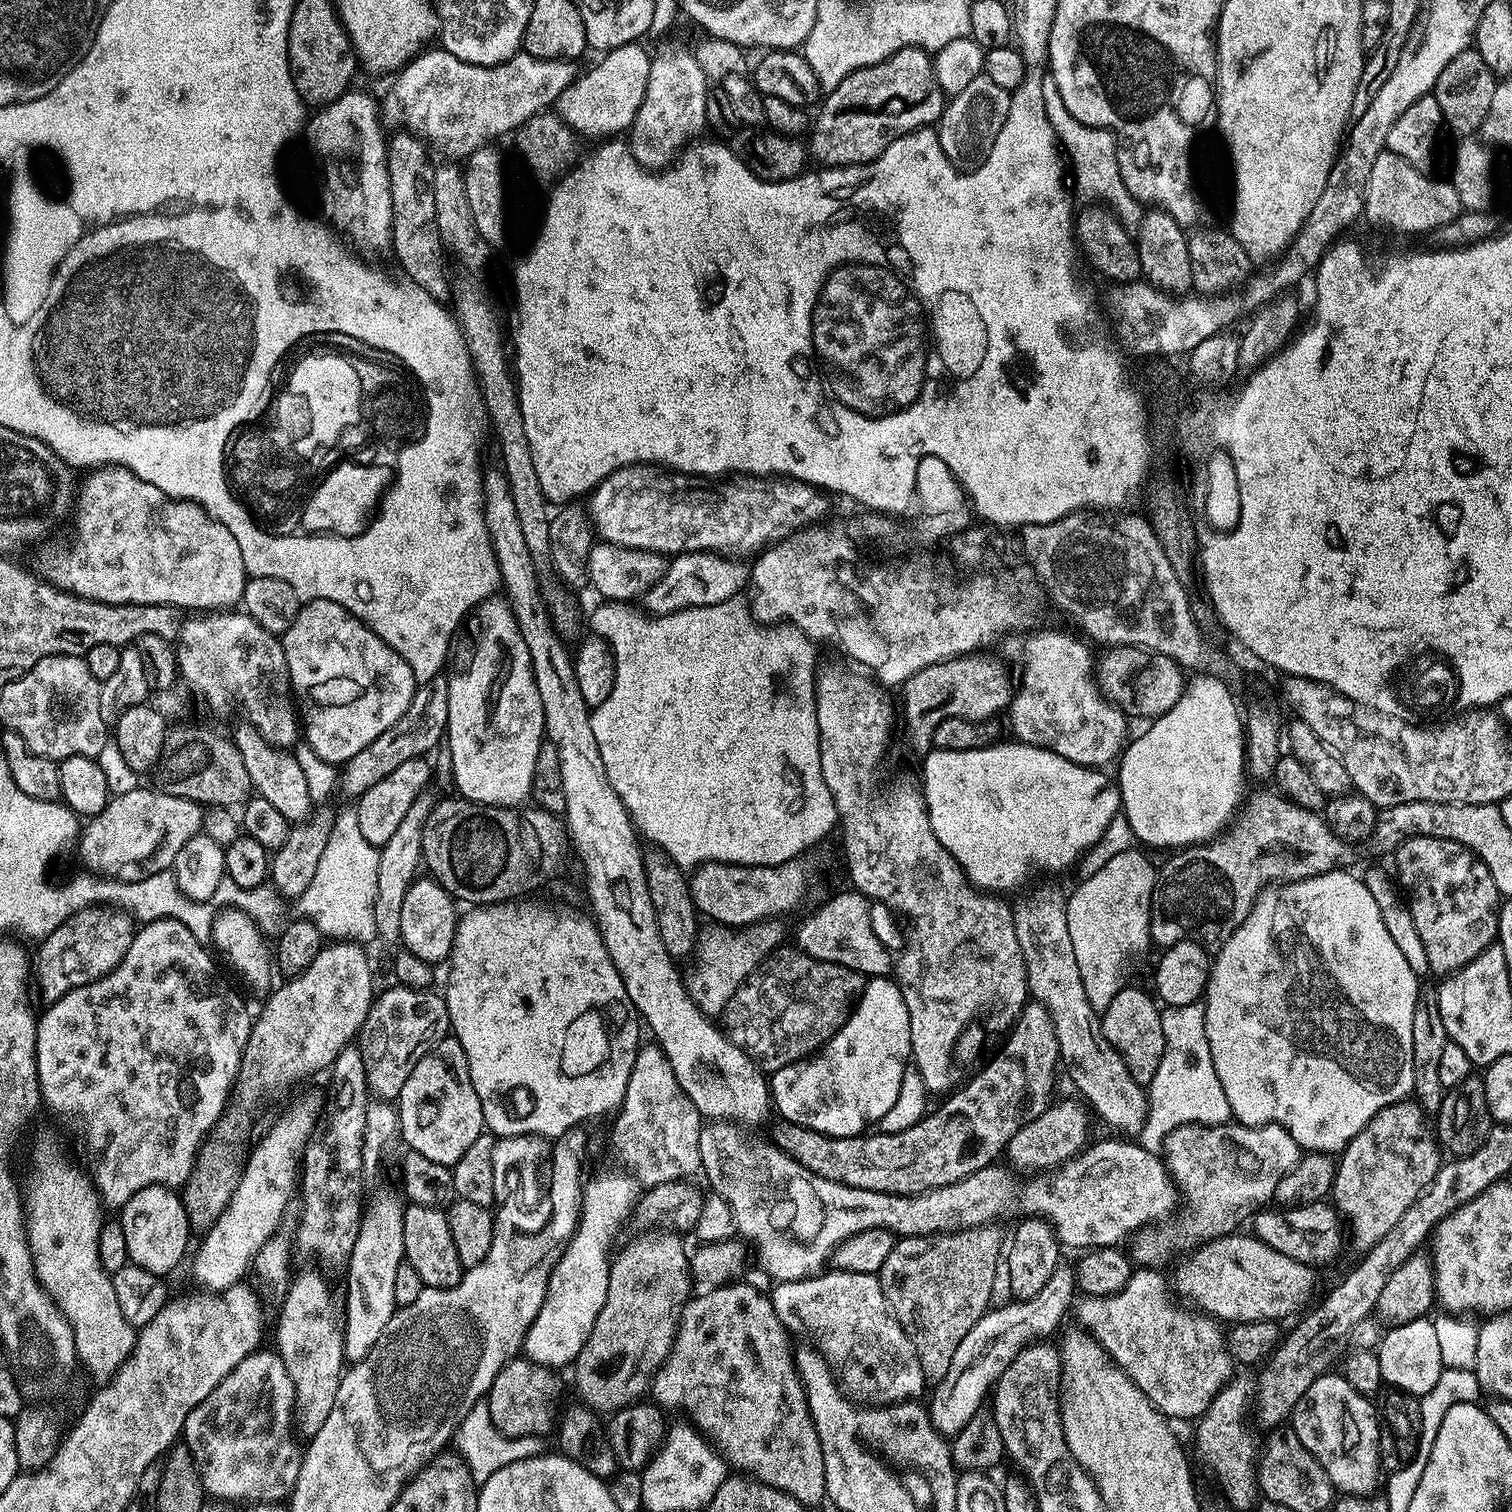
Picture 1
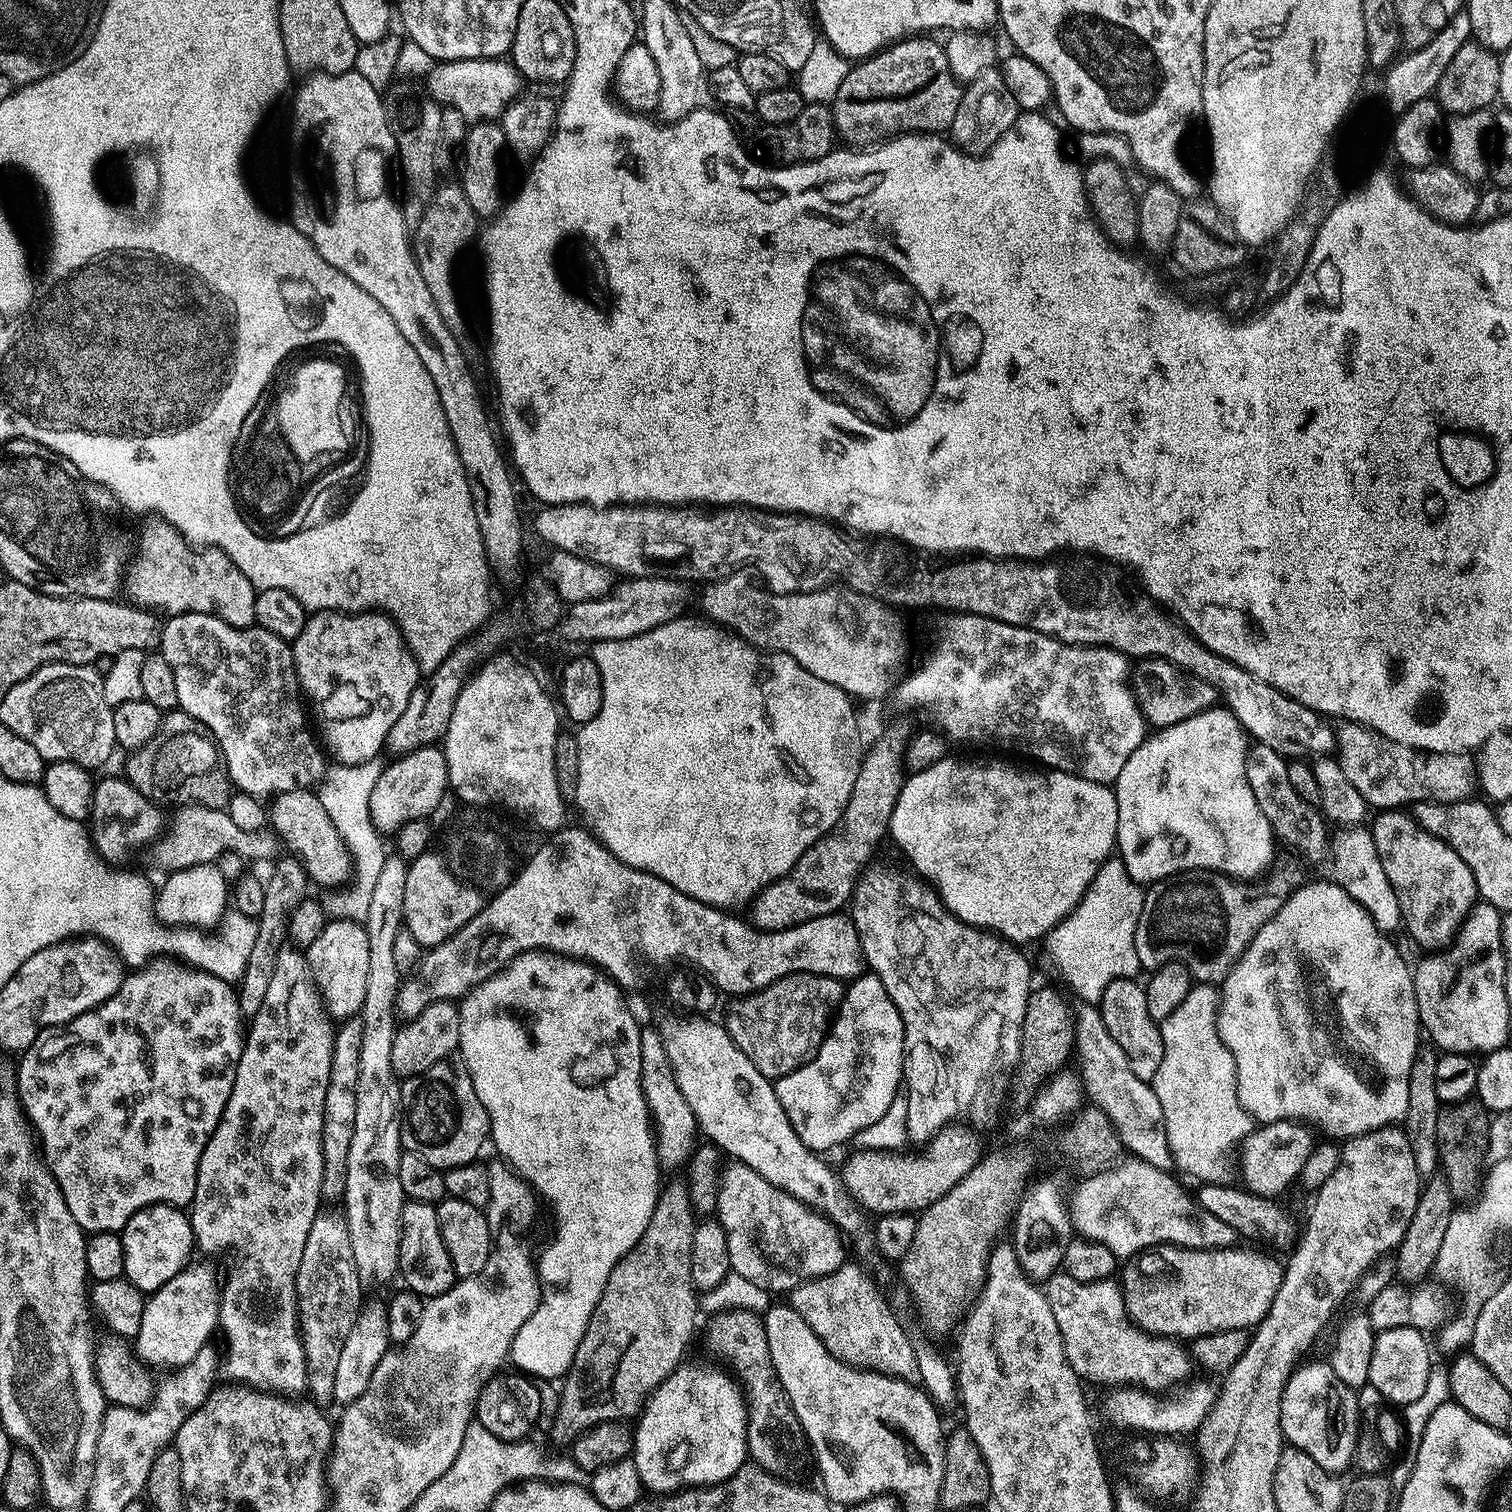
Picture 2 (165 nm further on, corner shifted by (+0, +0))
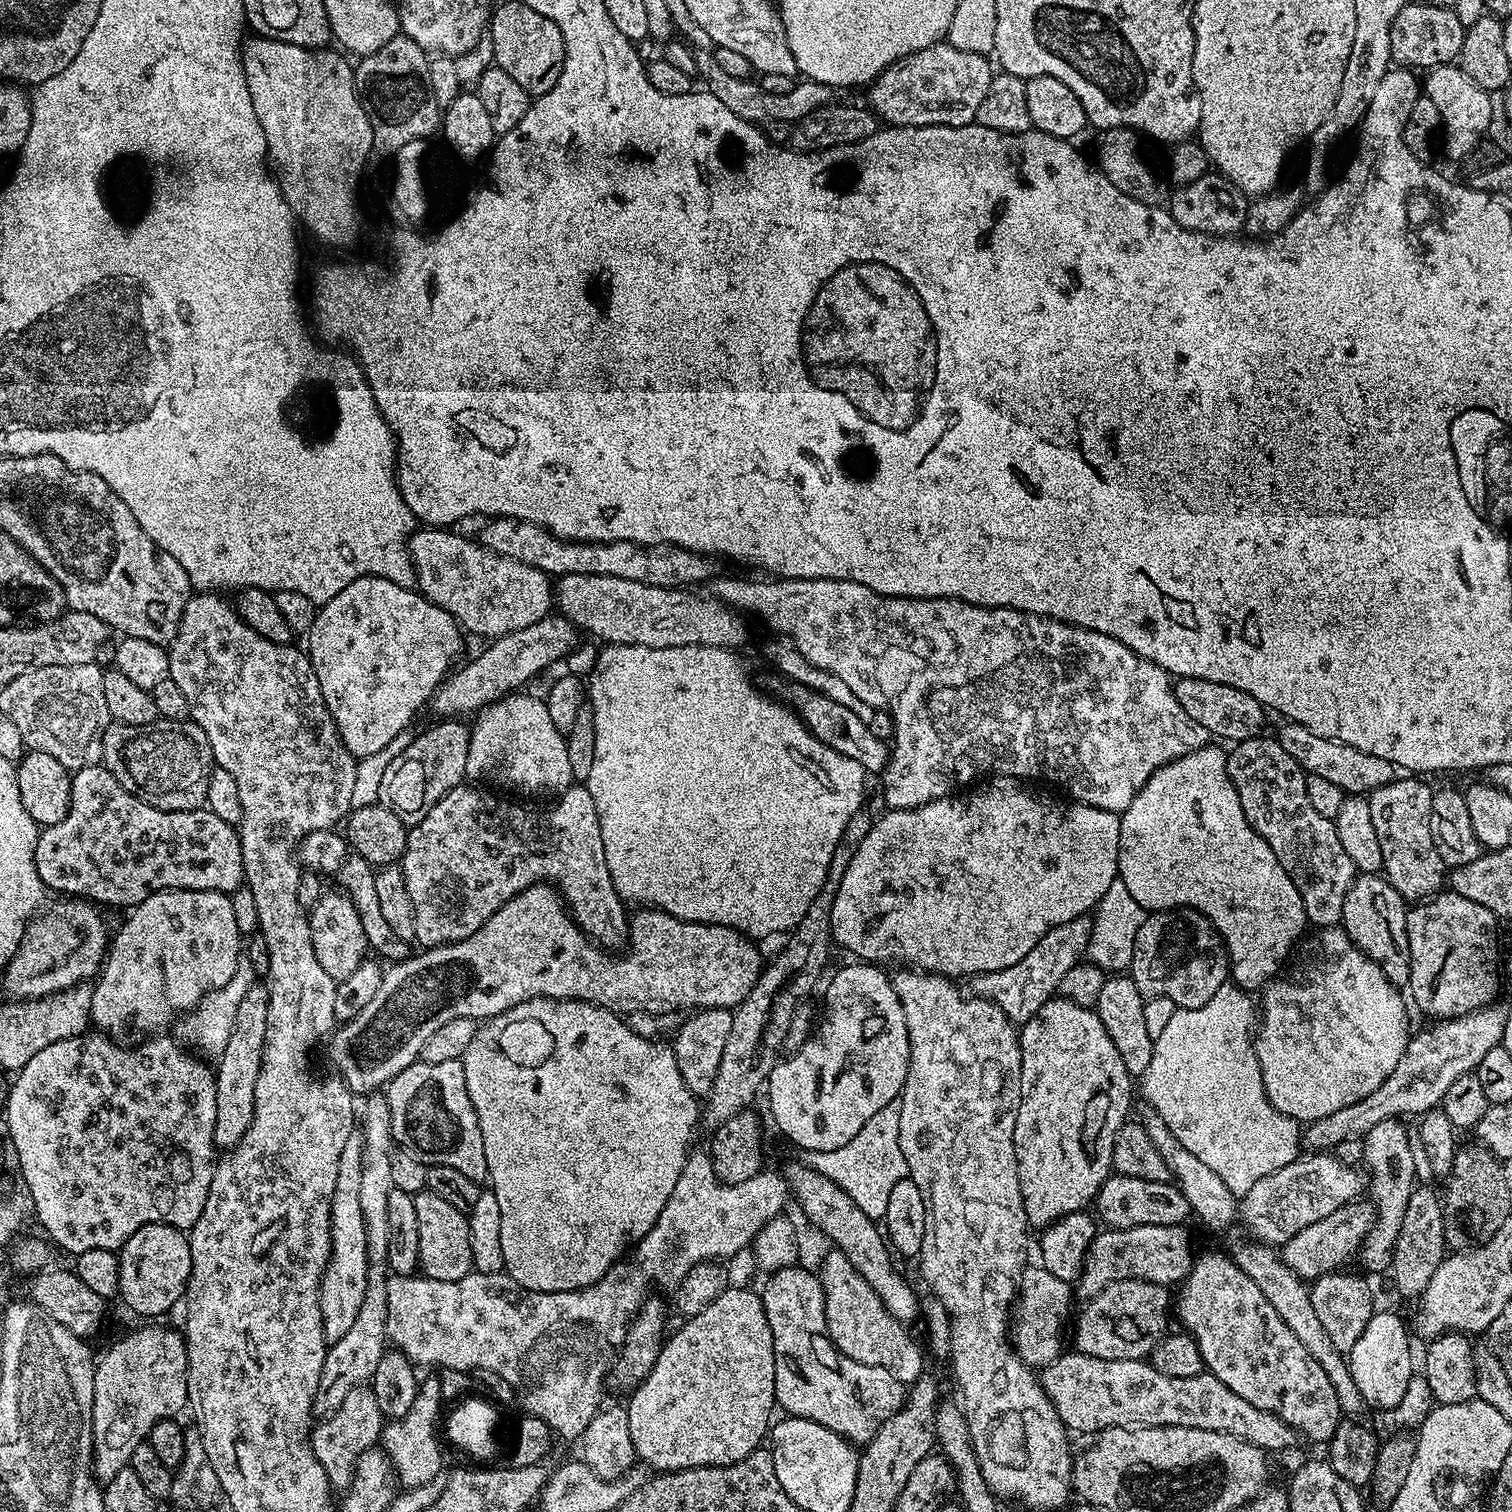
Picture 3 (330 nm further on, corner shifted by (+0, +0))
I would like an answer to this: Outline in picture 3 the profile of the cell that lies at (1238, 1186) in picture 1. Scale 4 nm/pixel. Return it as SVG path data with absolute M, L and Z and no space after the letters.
M1493 1002L1465 1016L1429 1023L1432 1024L1429 1028L1409 1039L1402 1058L1398 1058L1398 1066L1390 1070L1390 1078L1386 1078L1378 1090L1354 1102L1354 1106L1342 1106L1342 1110L1334 1110L1334 1114L1326 1114L1326 1118L1311 1121L1302 1132L1303 1147L1316 1154L1324 1154L1338 1146L1338 1142L1355 1136L1363 1138L1378 1126L1378 1122L1404 1116L1419 1118L1430 1109L1441 1107L1451 1083L1462 1078L1462 1074L1475 1072L1478 1062L1482 1062L1488 1051L1503 1045L1508 1012L1509 1009L1500 1002Z

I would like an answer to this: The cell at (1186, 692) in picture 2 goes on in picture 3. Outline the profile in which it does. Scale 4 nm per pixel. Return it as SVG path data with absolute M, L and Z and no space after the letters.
M1181 676L1175 681L1174 691L1178 698L1178 706L1194 718L1194 722L1206 726L1213 737L1221 736L1227 742L1249 740L1265 731L1264 715L1266 709L1254 698L1254 694L1246 694L1246 690L1238 690L1234 686L1226 686L1222 682L1210 682L1206 678Z

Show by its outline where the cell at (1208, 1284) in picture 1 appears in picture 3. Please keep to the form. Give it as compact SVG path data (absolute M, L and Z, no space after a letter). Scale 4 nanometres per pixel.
M1149 1280L1110 1282L1097 1296L1091 1297L1076 1322L1075 1351L1107 1360L1144 1360L1166 1335L1164 1311L1169 1311L1169 1289Z

